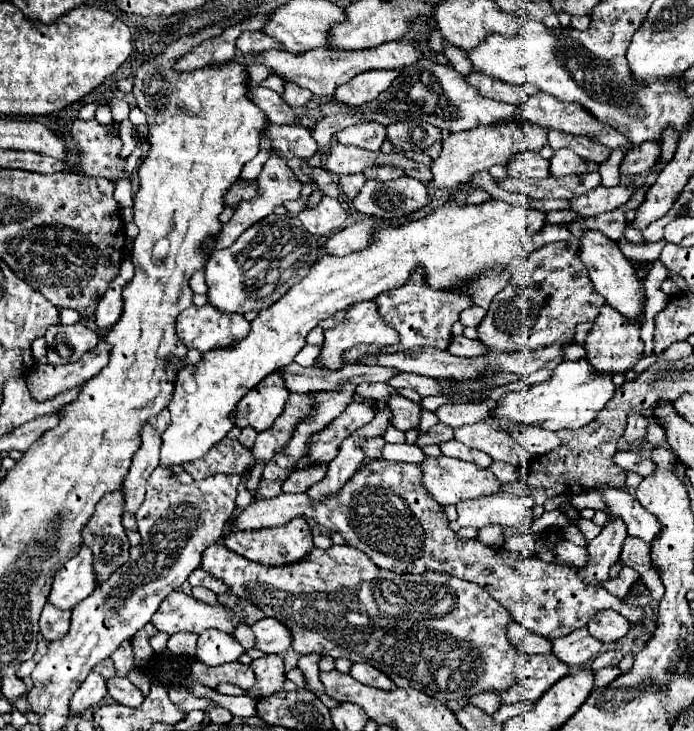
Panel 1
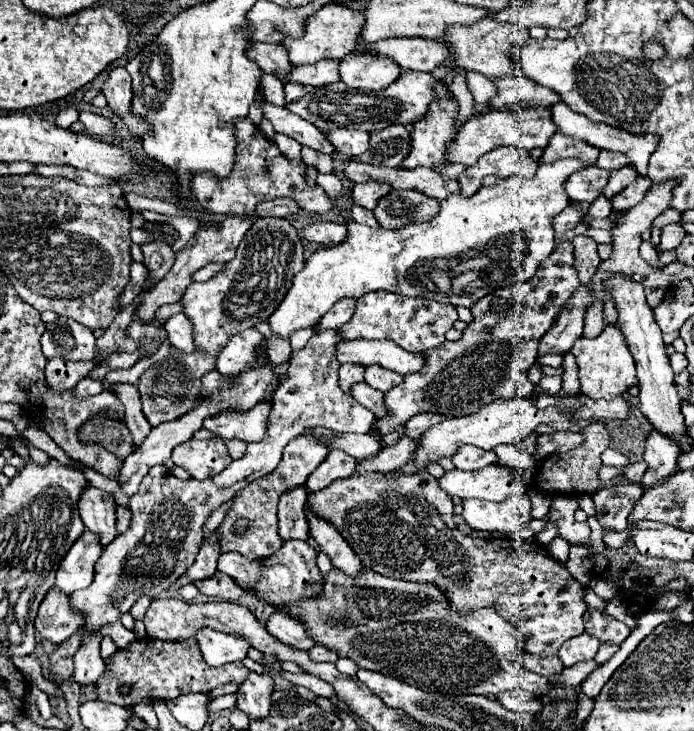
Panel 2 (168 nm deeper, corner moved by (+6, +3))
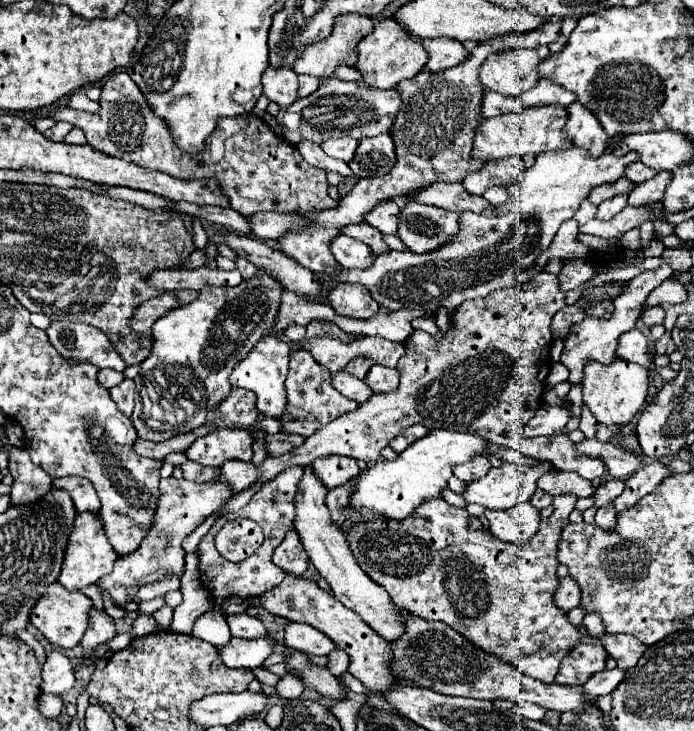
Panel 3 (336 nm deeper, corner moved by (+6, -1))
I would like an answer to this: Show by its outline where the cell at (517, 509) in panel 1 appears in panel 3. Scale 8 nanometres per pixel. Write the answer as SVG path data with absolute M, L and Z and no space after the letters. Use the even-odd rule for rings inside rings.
M522 502L508 510L484 510L490 522L490 534L514 544L528 542L540 524L540 512L530 504Z

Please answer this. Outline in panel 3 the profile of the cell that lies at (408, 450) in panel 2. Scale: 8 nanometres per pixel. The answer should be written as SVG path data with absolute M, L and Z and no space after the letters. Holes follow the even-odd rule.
M348 480L348 484L342 484L342 486L328 492L326 504L330 508L330 514L332 514L334 522L338 522L338 518L340 518L338 508L342 508L342 506L346 506L350 502L350 492L354 492L354 480Z

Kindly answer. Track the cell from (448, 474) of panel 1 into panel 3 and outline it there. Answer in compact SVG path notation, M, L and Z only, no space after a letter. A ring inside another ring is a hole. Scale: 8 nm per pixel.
M546 460L536 466L526 466L526 470L520 470L516 464L502 464L500 468L492 468L484 478L474 480L474 484L466 484L462 498L492 510L512 508L530 500L536 490L536 480L546 474L548 468L552 468L552 464Z

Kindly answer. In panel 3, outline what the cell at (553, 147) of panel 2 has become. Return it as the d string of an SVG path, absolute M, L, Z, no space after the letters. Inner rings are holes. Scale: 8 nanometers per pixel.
M574 102L568 106L568 122L562 130L564 130L564 136L572 138L574 146L586 148L592 156L600 156L606 148L608 134L602 130L594 114L582 108L580 102Z

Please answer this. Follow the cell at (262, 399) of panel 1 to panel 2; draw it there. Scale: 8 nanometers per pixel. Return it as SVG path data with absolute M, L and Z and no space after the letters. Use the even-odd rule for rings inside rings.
M260 402L250 412L246 412L246 416L234 416L234 412L226 412L226 416L212 416L210 420L204 420L204 428L224 442L232 438L238 438L246 444L258 442L266 432L270 408L270 404Z

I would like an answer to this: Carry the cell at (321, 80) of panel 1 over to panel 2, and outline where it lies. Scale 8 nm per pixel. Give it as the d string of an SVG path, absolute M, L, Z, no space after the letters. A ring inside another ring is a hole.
M390 38L380 40L378 44L358 46L358 50L380 52L384 56L390 56L404 70L420 70L420 72L432 72L434 68L444 64L446 58L452 56L452 48L448 42L428 38Z

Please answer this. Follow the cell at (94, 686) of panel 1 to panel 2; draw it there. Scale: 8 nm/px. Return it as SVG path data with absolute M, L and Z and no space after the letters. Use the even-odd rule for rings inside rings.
M84 634L78 652L74 654L74 678L82 686L92 686L98 676L104 672L104 660L100 656L100 642L102 636L96 634Z

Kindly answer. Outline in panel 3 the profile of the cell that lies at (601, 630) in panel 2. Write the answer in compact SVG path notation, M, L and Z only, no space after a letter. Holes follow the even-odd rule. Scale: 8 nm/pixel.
M618 634L618 636L600 636L600 638L592 638L588 636L588 640L598 642L606 648L608 656L612 656L618 664L618 668L626 670L636 666L638 658L644 654L646 646L640 640L634 640L634 636L626 636L626 634Z

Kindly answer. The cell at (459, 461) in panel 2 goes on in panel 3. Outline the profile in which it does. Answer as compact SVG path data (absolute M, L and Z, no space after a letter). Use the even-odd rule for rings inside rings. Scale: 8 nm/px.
M476 456L476 458L472 458L470 462L460 464L458 468L454 466L454 476L458 476L460 480L464 480L464 482L468 484L468 482L474 482L474 480L486 476L490 468L492 468L492 466L490 466L488 456Z

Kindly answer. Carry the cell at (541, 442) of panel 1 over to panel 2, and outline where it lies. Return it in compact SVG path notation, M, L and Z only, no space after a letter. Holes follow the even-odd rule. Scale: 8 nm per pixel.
M572 430L542 434L542 436L538 436L538 450L536 450L536 454L542 454L542 456L562 454L562 452L578 448L582 442L584 442L584 436L580 432L572 432Z

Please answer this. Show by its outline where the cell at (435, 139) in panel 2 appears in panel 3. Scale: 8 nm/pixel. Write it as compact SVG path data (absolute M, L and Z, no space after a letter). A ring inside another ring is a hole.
M550 18L546 20L546 24L542 24L542 28L536 28L526 36L498 36L498 40L478 44L470 58L460 66L444 72L422 70L418 72L418 76L402 80L396 88L402 96L402 108L396 114L392 126L392 138L396 144L396 166L386 176L358 180L358 184L344 198L340 198L338 208L314 214L308 212L306 216L312 220L312 226L280 238L280 250L316 274L332 274L336 270L336 260L330 254L328 242L340 234L340 228L344 228L346 224L364 222L364 214L370 212L380 200L408 196L436 180L462 182L466 174L480 170L482 162L470 156L474 130L482 118L480 102L484 96L484 88L478 80L480 64L486 60L486 56L500 50L536 48L538 44L556 42L560 36L560 28L562 18Z

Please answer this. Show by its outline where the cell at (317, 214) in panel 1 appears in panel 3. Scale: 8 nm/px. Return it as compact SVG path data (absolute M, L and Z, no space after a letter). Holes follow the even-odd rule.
M344 234L336 236L330 242L330 252L342 268L366 268L372 262L370 248L364 242Z

